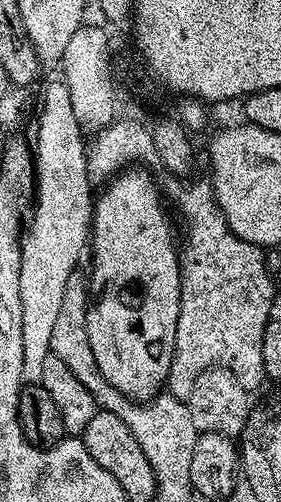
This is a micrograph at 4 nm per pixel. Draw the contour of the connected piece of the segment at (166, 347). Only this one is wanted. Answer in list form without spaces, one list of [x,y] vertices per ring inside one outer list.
[[[133,166],[128,170],[122,170],[117,172],[115,176],[112,177],[108,181],[107,184],[104,185],[100,189],[100,194],[96,197],[94,206],[93,206],[93,219],[92,219],[92,229],[91,229],[91,252],[93,248],[93,280],[91,276],[91,284],[93,284],[97,288],[101,288],[101,293],[98,296],[95,296],[95,299],[90,303],[90,306],[87,310],[87,338],[91,341],[91,350],[95,354],[95,362],[99,362],[99,370],[103,374],[103,378],[107,378],[107,382],[111,382],[111,386],[115,386],[115,390],[119,390],[119,394],[123,394],[129,400],[135,400],[138,402],[144,402],[147,400],[153,399],[154,396],[157,395],[158,392],[162,391],[166,387],[169,371],[171,370],[171,362],[173,361],[173,351],[175,350],[175,332],[176,332],[176,322],[179,320],[179,306],[181,305],[181,257],[179,255],[179,240],[176,240],[173,237],[173,224],[169,221],[169,212],[167,209],[161,205],[161,192],[157,189],[157,184],[152,180],[151,177],[148,176],[145,172],[140,172],[140,167]]]

